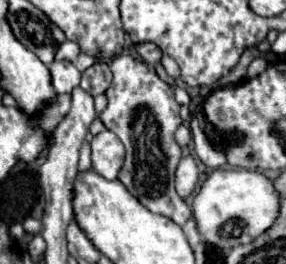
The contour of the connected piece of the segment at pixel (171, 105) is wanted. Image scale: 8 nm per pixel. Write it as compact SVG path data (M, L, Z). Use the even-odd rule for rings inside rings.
M118 55L118 57L114 57L114 61L112 61L110 67L112 67L114 79L112 79L112 85L106 91L108 107L100 113L100 119L106 125L106 129L110 129L112 133L116 133L118 139L126 147L126 161L124 161L124 165L120 169L118 179L152 213L166 215L174 223L184 225L186 219L192 217L192 211L184 203L184 199L178 197L178 193L174 189L174 171L176 171L176 167L178 167L178 163L182 159L182 149L174 141L174 131L182 123L182 119L180 119L180 105L174 99L174 91L156 75L156 71L150 65L146 65L144 61L138 61L138 59L130 57L130 55Z

